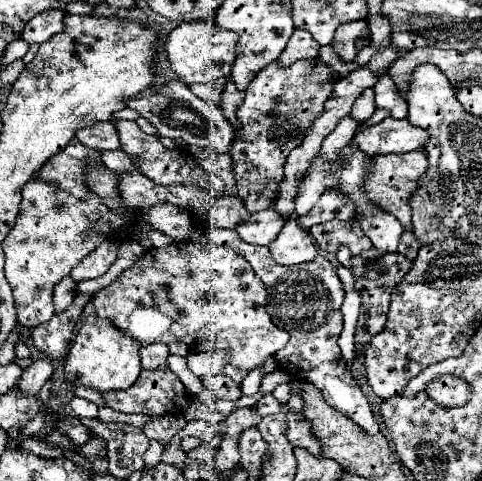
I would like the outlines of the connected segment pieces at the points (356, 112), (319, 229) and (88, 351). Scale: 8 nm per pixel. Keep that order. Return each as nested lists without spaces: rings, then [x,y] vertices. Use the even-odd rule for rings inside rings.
[[[366,89],[366,91],[358,97],[358,101],[354,103],[350,115],[362,123],[362,121],[370,119],[372,113],[374,113],[374,89]]]
[[[356,218],[349,221],[334,219],[324,225],[314,225],[310,233],[314,235],[316,245],[332,255],[336,255],[342,245],[346,245],[354,257],[372,247],[370,239],[364,235]]]
[[[90,315],[82,321],[82,327],[68,351],[68,355],[62,361],[64,377],[70,385],[88,387],[94,391],[122,391],[134,385],[138,379],[142,365],[138,359],[138,347],[140,343],[134,339],[128,339],[122,335],[122,331],[114,331],[110,323],[102,323],[102,319],[96,319],[96,315]]]

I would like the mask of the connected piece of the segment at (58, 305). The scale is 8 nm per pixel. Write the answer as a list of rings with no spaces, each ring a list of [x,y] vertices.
[[[66,277],[64,281],[60,281],[56,285],[56,289],[54,289],[54,311],[62,313],[66,309],[66,305],[72,303],[74,293],[76,293],[76,283],[70,277]]]

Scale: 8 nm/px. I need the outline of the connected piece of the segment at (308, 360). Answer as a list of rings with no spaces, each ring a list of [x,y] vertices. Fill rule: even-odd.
[[[218,227],[208,229],[200,239],[198,233],[194,231],[190,239],[214,243],[214,245],[228,245],[234,251],[238,251],[238,255],[244,255],[248,259],[254,273],[266,285],[266,293],[268,293],[266,307],[268,313],[272,315],[272,321],[290,333],[290,343],[276,353],[280,369],[302,381],[314,383],[334,409],[354,419],[368,435],[378,433],[378,421],[372,415],[368,399],[360,391],[352,371],[346,367],[346,359],[342,357],[338,347],[338,337],[344,327],[344,319],[340,313],[344,301],[344,289],[332,263],[324,257],[316,257],[314,261],[292,265],[292,267],[278,265],[274,263],[268,247],[248,245],[232,229],[218,229]]]

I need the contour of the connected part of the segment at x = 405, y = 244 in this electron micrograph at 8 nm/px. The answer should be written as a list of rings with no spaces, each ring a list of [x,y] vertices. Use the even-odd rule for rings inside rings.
[[[420,149],[410,151],[410,153],[404,153],[404,155],[374,155],[374,157],[370,157],[370,175],[364,181],[366,197],[376,207],[380,207],[382,211],[394,215],[402,223],[404,233],[400,237],[398,253],[406,255],[408,259],[414,259],[416,253],[418,253],[418,249],[420,249],[418,239],[410,231],[410,205],[408,205],[408,195],[410,195],[412,189],[416,189],[416,183],[422,177],[422,171],[426,171],[426,155],[422,155]]]

